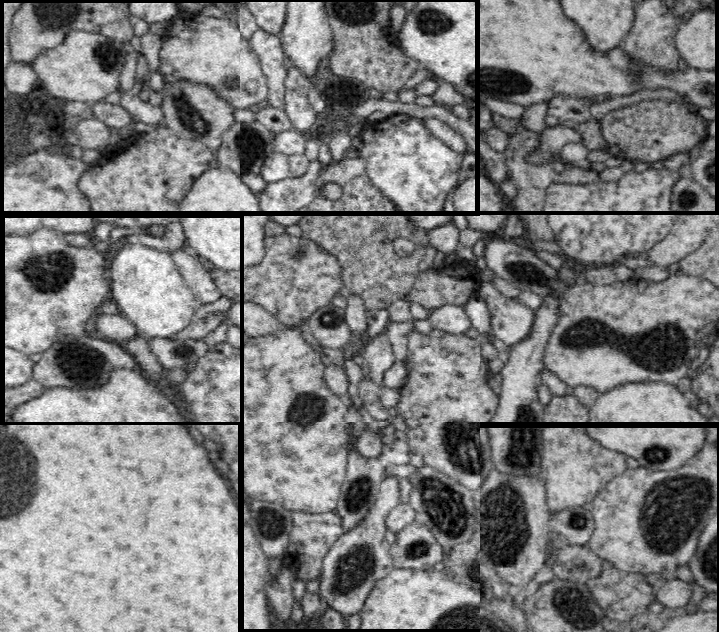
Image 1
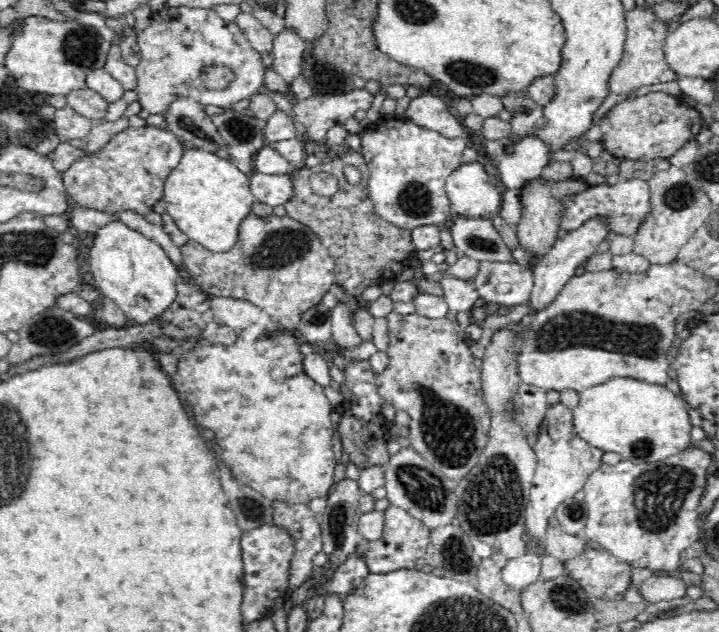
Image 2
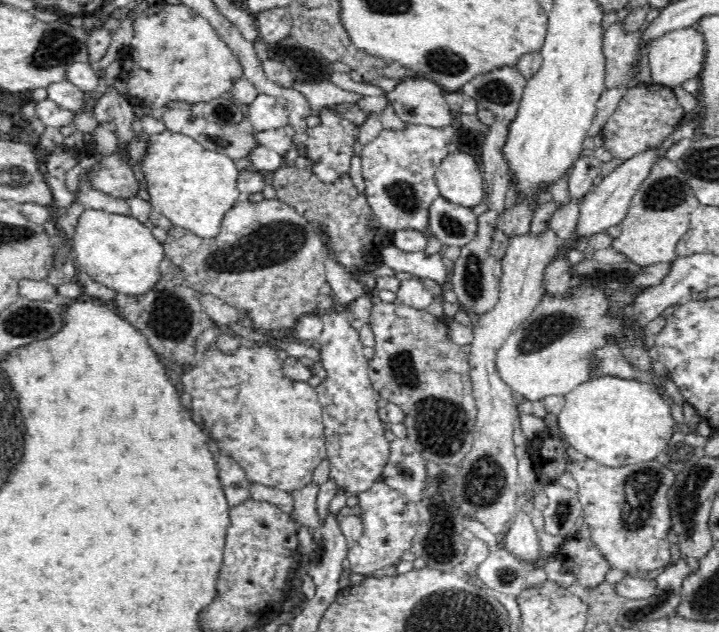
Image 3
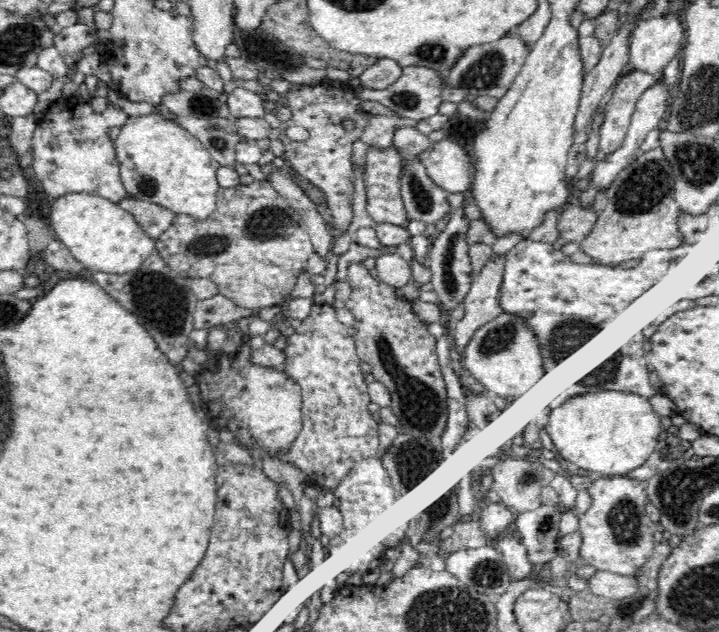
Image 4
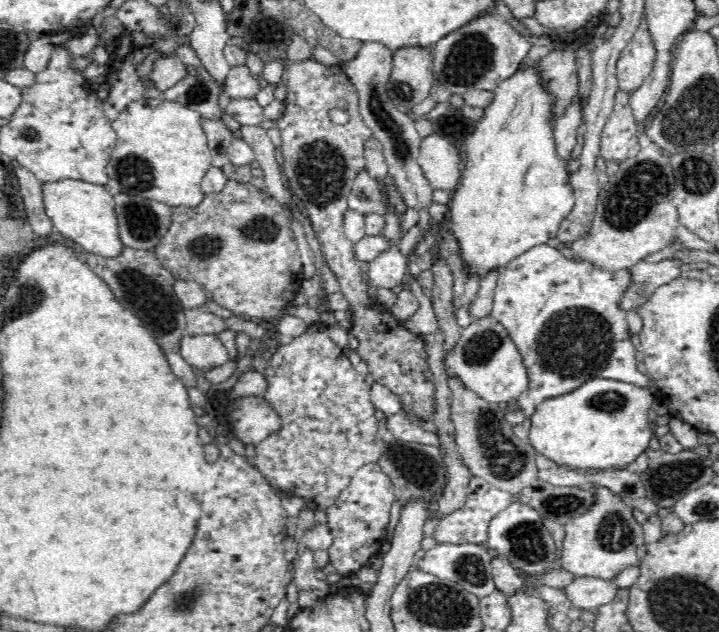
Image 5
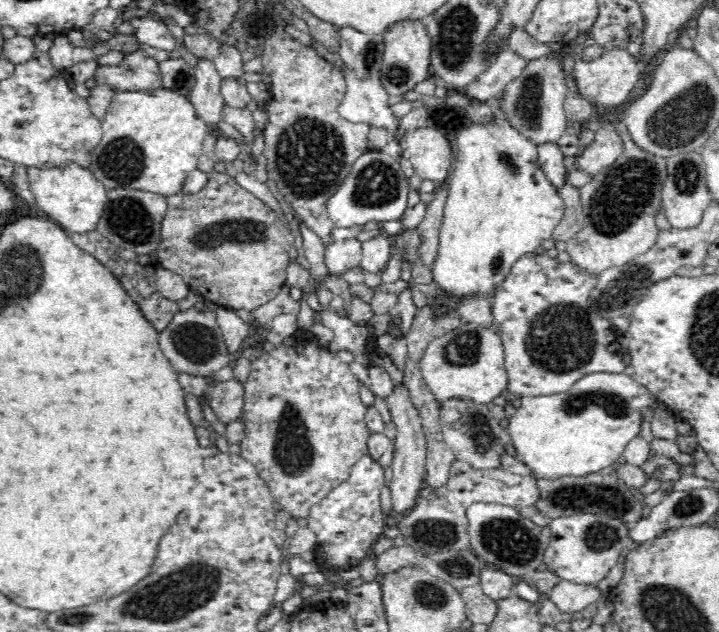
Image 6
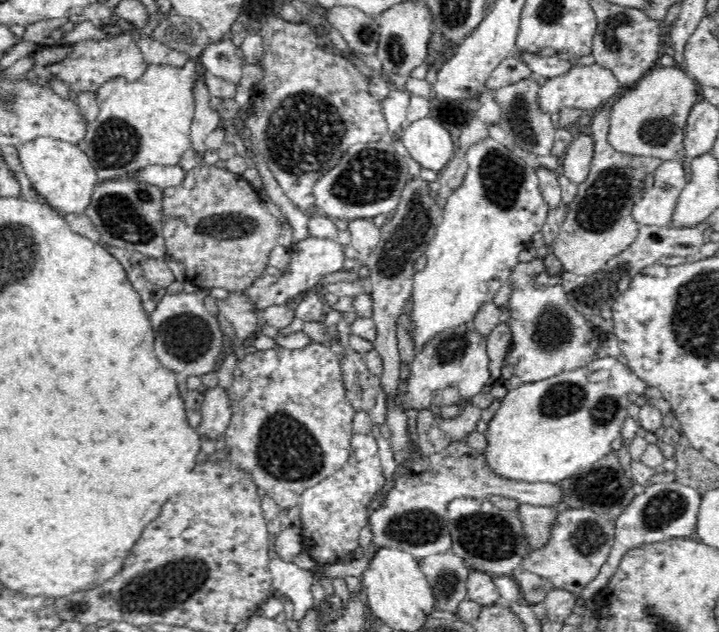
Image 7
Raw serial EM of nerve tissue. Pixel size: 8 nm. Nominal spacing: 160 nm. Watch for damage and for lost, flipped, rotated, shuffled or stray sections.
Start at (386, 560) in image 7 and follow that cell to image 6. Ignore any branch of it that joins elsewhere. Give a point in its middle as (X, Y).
(420, 609)

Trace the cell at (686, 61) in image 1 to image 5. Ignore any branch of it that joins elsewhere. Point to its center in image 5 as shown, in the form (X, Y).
(636, 62)

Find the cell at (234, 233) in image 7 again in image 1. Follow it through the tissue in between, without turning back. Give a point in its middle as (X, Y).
(296, 277)

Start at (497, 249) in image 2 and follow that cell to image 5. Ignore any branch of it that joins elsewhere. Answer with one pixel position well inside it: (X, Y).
(369, 71)

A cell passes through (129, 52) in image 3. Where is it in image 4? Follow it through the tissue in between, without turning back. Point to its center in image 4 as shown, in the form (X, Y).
(149, 47)

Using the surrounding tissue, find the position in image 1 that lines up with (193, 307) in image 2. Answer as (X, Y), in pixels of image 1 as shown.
(198, 314)

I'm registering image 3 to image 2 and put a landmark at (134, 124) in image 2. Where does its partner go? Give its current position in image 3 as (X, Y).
(134, 124)

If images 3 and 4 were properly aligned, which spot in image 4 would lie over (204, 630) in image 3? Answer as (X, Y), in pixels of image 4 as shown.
(206, 623)

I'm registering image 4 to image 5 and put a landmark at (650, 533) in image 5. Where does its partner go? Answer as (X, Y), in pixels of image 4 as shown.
(652, 531)

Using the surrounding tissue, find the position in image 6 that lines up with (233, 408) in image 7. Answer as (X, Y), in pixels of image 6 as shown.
(231, 411)

